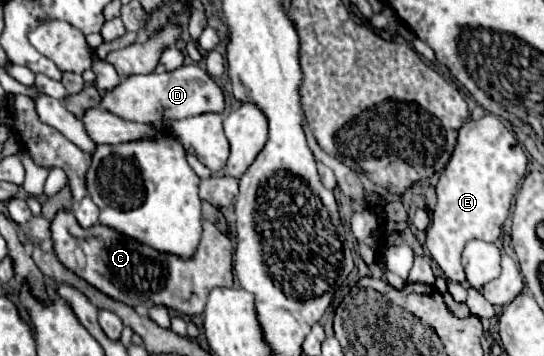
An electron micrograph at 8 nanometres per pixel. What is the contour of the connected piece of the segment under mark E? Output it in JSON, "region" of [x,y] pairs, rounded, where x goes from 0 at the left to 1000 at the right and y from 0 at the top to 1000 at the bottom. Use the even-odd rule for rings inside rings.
{"region":[[[893,320],[886,337],[860,337],[842,376],[835,433],[809,489],[801,517],[801,590],[783,640],[783,697],[801,742],[831,792],[853,792],[846,719],[860,674],[882,669],[912,680],[923,657],[923,629],[938,601],[938,579],[952,511],[971,483],[971,438],[949,382],[919,343],[915,326]]]}

